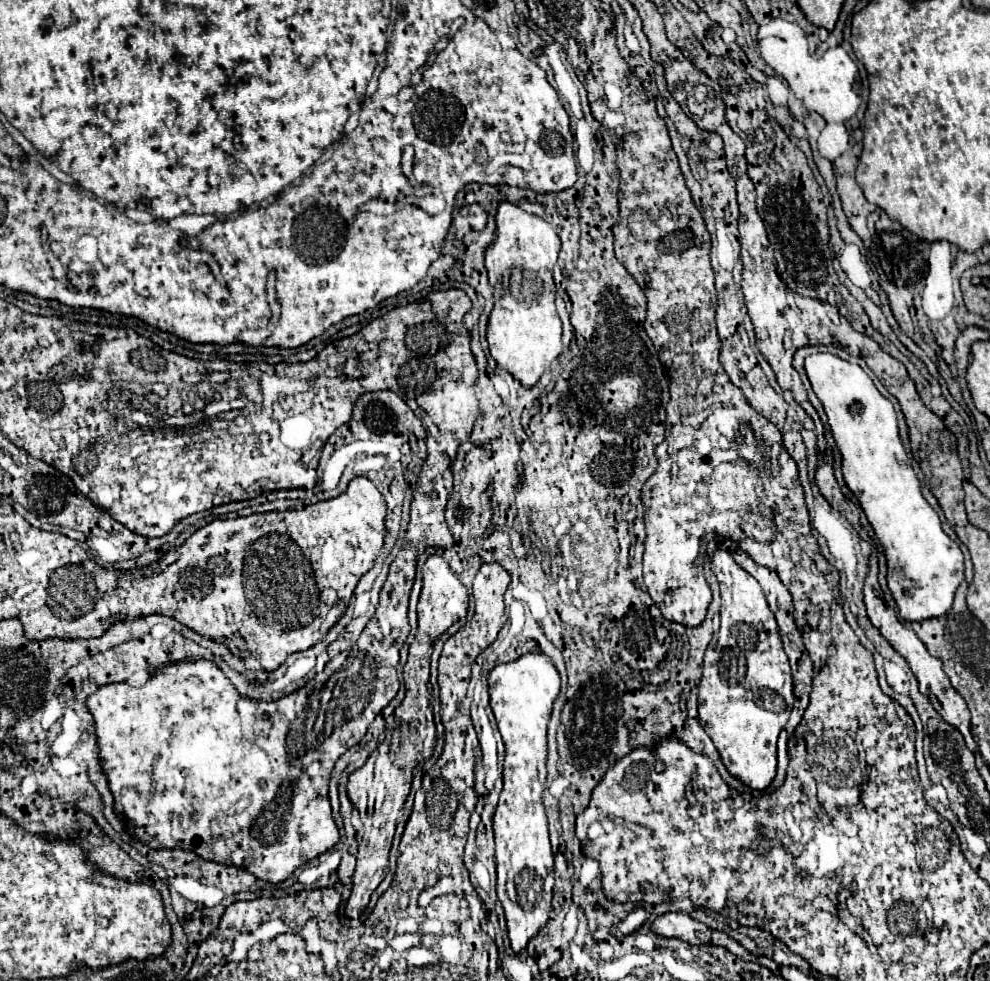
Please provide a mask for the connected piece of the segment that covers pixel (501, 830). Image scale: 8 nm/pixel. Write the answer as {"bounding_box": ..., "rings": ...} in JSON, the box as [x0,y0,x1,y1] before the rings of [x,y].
{"bounding_box":[489,652,561,952],"rings":[[[529,652],[517,660],[497,664],[489,674],[491,708],[505,742],[505,764],[503,764],[503,790],[493,816],[495,830],[495,858],[497,858],[497,896],[505,910],[509,928],[509,940],[515,952],[523,950],[527,942],[547,924],[551,912],[551,888],[553,888],[553,852],[547,832],[547,816],[543,808],[543,784],[547,778],[547,722],[551,718],[553,702],[559,694],[561,678],[547,654]]]}

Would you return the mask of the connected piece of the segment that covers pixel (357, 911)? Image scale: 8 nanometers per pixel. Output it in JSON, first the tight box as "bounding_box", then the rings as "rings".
{"bounding_box":[345,556,467,918],"rings":[[[429,556],[423,564],[423,590],[417,604],[418,630],[415,640],[409,646],[409,660],[405,664],[405,698],[399,708],[395,708],[393,716],[387,718],[387,736],[377,746],[365,764],[349,776],[347,792],[358,810],[363,830],[357,832],[359,852],[357,852],[357,868],[353,876],[353,890],[345,906],[345,914],[349,918],[359,918],[365,906],[369,904],[369,896],[383,882],[389,870],[389,853],[395,829],[407,796],[411,790],[413,770],[431,758],[431,752],[437,744],[437,731],[431,712],[429,712],[429,656],[433,652],[435,640],[457,620],[467,614],[467,588],[461,584],[457,574],[449,568],[449,564],[441,556]]]}

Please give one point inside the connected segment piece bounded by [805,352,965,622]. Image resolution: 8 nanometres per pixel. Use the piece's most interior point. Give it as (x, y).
(924, 568)

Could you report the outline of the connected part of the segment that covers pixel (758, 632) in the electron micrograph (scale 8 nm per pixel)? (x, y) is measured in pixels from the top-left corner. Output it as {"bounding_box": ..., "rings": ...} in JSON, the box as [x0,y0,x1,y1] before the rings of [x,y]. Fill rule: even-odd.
{"bounding_box":[699,550,795,790],"rings":[[[727,550],[713,554],[711,568],[721,586],[721,630],[703,660],[699,722],[719,750],[727,772],[753,790],[765,790],[775,778],[777,738],[795,702],[789,660],[759,582]]]}

